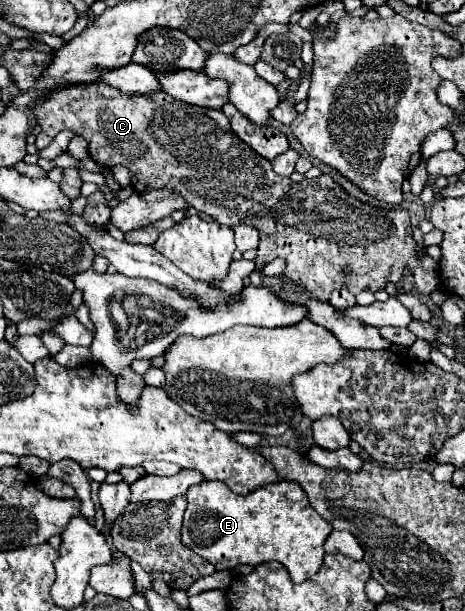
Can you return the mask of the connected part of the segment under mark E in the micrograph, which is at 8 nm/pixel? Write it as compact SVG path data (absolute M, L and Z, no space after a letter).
M202 481L200 485L192 485L192 489L188 489L188 509L182 525L182 543L210 561L218 571L228 571L236 565L278 561L290 573L292 581L302 583L316 575L316 569L320 569L326 555L324 541L330 533L332 525L312 509L308 497L304 497L304 491L294 481L276 481L262 485L246 497L232 493L222 481Z

